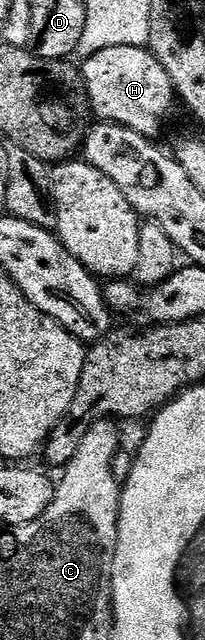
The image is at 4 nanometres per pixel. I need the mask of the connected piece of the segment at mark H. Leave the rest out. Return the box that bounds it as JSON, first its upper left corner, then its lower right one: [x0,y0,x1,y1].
[82,47,178,138]

